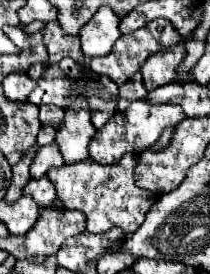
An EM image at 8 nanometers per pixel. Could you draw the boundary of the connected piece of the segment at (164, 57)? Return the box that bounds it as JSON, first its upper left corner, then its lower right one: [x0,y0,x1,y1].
[141,42,193,90]

